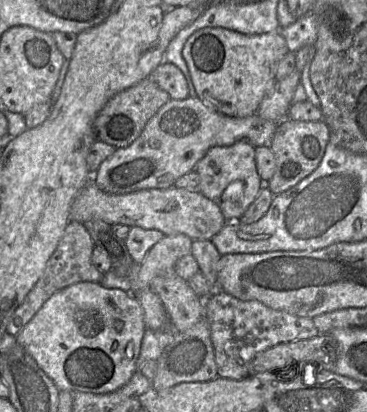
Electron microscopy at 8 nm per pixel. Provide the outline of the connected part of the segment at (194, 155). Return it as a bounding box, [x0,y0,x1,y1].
[91,97,279,194]

